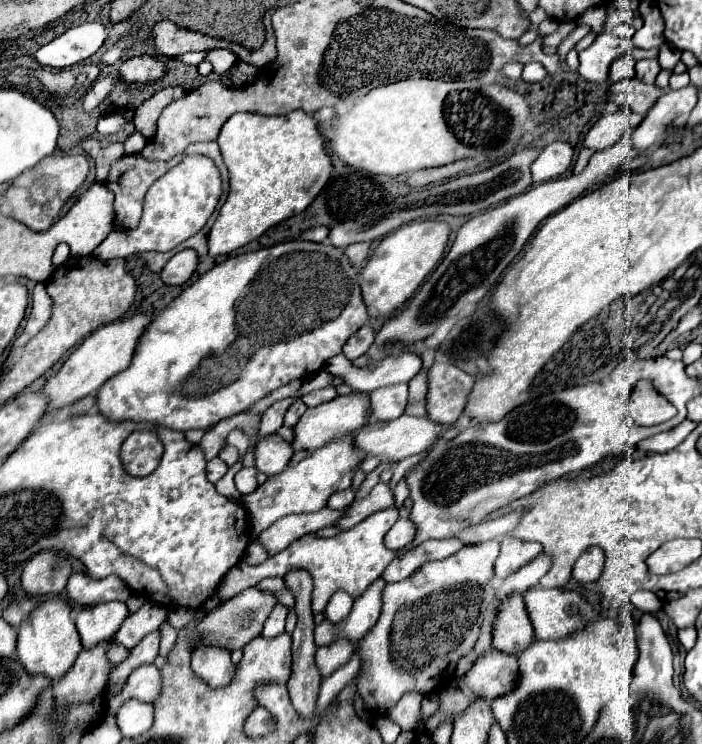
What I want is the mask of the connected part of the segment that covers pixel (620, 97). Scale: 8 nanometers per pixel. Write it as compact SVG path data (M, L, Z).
M634 78L612 84L608 98L618 106L630 106L634 108L634 112L646 114L654 106L654 102L666 92L668 88L658 88L656 84L644 84L642 80Z

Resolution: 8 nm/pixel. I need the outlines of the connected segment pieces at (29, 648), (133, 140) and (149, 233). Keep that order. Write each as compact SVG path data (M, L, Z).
M48 600L26 618L26 624L18 628L18 658L30 674L42 674L50 680L60 680L78 658L82 644L76 624L70 616L72 608L64 600Z
M134 132L126 142L124 142L124 154L138 154L146 146L146 138L138 132Z
M186 156L178 166L174 166L166 176L156 180L146 194L144 214L134 230L110 232L110 236L92 252L94 256L108 258L128 258L142 252L168 252L200 232L212 212L216 210L218 198L222 194L222 178L212 158L208 156Z

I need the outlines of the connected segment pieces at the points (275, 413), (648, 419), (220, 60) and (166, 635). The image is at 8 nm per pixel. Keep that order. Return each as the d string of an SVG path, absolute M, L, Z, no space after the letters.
M286 398L286 400L278 400L274 402L264 414L262 414L262 422L260 422L260 436L270 436L270 434L276 434L278 428L282 426L284 422L284 414L286 410L292 406L292 398Z
M640 380L630 396L628 414L640 426L654 426L672 418L676 408L654 389L649 380Z
M222 48L222 50L212 50L212 52L208 52L206 60L212 62L214 72L218 72L218 74L226 74L226 72L234 66L234 62L236 62L236 54L230 52L230 50L226 50L226 48Z
M165 620L159 627L161 633L161 642L159 654L161 656L168 656L172 646L176 644L176 638L178 638L178 632L172 628L172 626Z

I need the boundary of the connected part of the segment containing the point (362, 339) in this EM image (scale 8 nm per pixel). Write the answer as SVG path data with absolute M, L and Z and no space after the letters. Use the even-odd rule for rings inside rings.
M364 326L354 336L348 338L348 342L344 344L344 352L346 352L346 356L350 360L356 360L358 356L362 356L362 354L368 352L368 348L372 346L372 342L374 342L374 330L368 328L368 326Z

